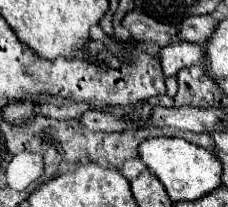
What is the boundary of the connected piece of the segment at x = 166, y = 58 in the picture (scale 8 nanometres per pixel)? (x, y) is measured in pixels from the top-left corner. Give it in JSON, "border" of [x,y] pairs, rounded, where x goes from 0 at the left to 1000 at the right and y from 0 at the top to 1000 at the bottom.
{"border":[[[754,203],[693,251],[693,290],[711,309],[719,367],[772,367],[772,348],[807,319],[886,300],[886,232],[833,203]]]}

